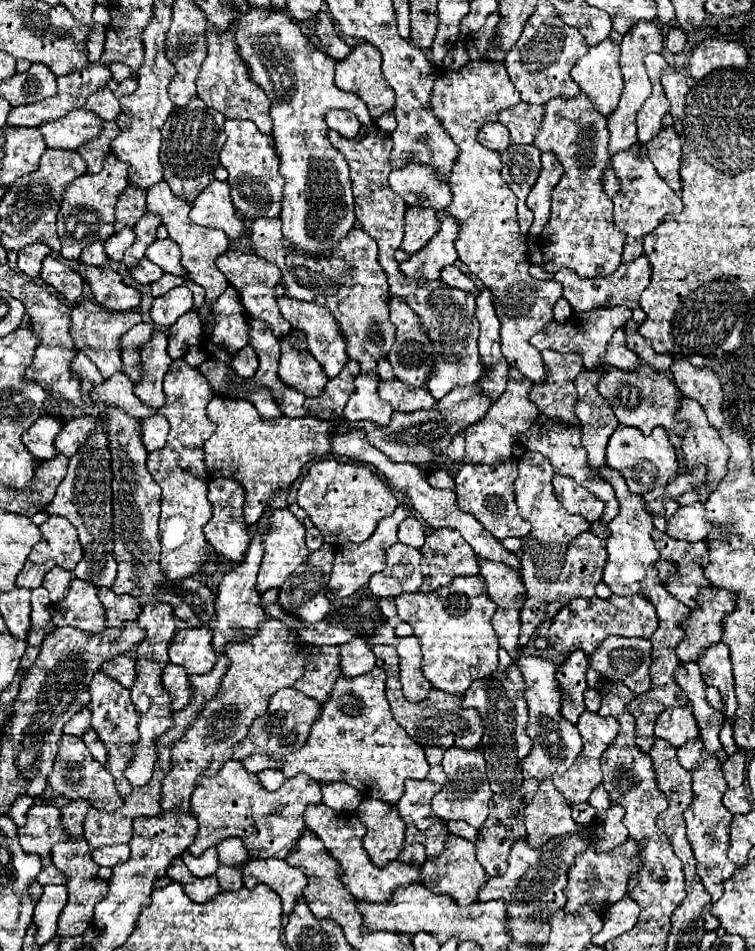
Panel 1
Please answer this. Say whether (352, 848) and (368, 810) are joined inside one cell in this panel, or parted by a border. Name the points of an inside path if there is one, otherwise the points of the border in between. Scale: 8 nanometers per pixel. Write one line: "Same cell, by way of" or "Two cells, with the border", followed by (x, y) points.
Two cells, with the border (356, 811), (360, 821), (367, 825), (368, 830), (362, 843), (363, 848), (371, 857), (371, 862), (374, 862), (375, 865)

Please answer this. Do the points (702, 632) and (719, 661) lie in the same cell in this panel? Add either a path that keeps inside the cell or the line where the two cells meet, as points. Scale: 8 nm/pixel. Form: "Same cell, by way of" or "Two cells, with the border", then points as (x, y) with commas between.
Two cells, with the border (696, 662), (697, 658), (699, 657), (699, 654), (705, 648), (708, 648), (709, 646), (711, 646), (711, 644), (716, 644), (717, 642), (721, 641)

